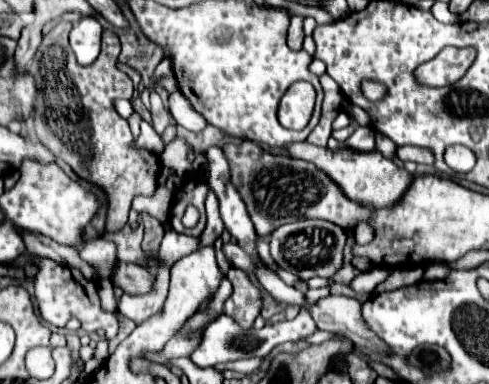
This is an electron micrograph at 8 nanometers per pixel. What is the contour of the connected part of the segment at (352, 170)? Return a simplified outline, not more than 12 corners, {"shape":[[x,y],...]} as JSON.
{"shape":[[290,143],[350,199],[396,203],[412,175],[380,151]]}

